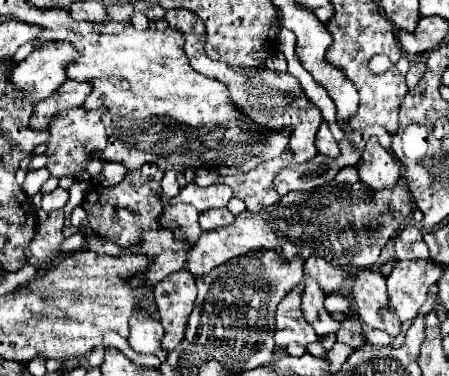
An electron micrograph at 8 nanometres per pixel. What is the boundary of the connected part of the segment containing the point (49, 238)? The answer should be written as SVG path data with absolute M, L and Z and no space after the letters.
M62 210L50 212L50 218L38 226L34 236L36 240L32 240L30 246L25 248L25 255L30 258L27 263L50 264L58 258L60 244L64 242L62 226L64 226L64 212Z

